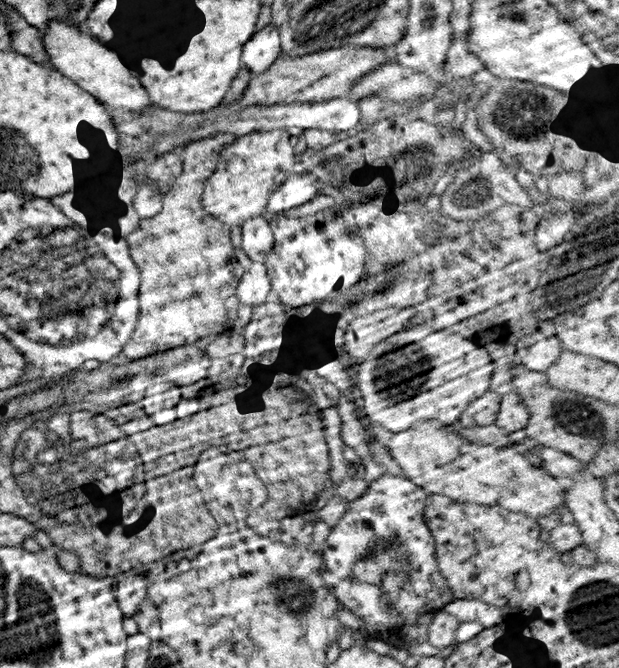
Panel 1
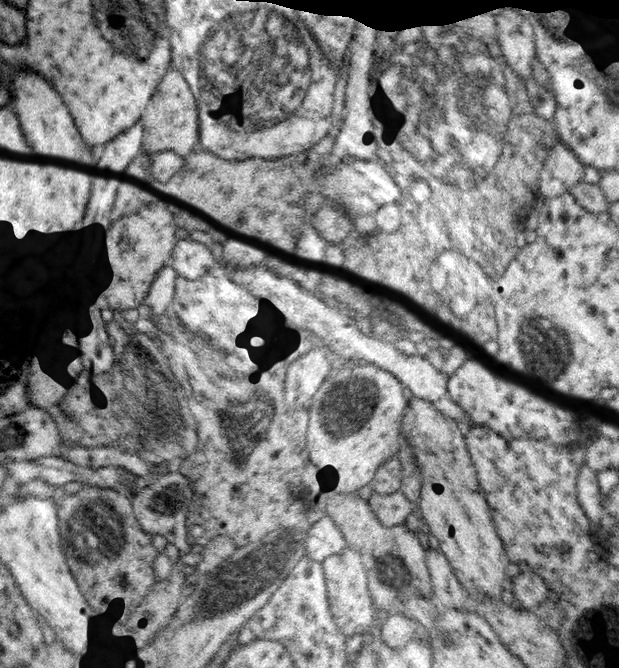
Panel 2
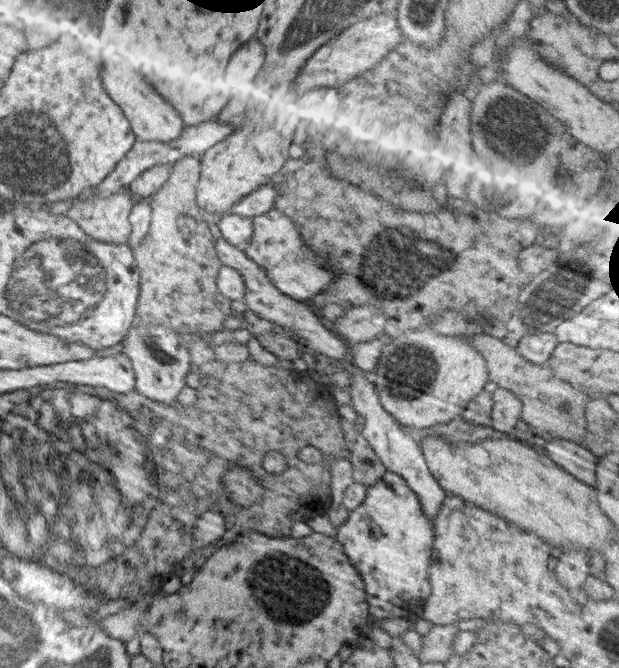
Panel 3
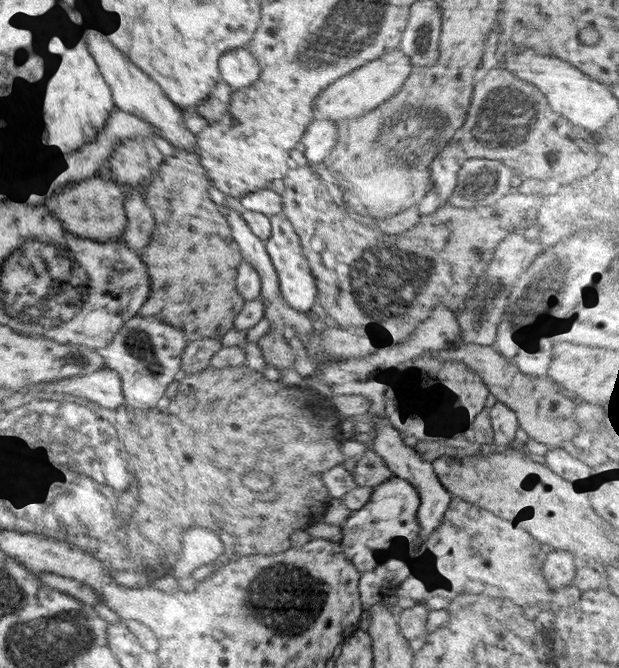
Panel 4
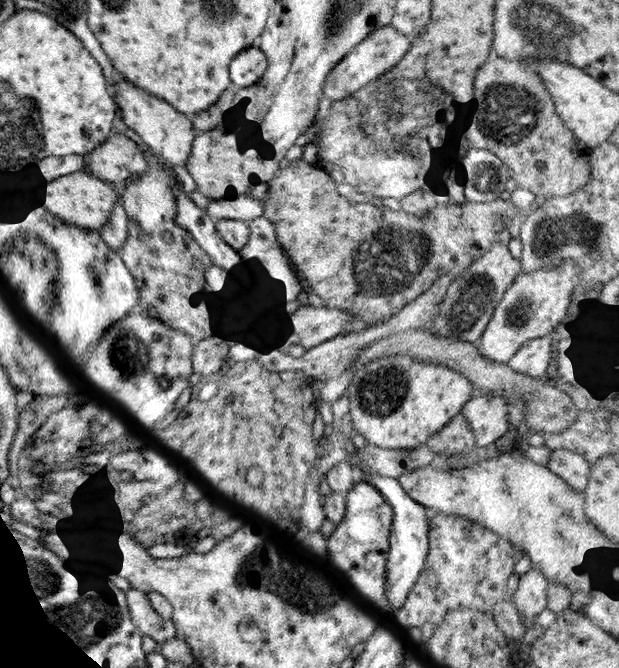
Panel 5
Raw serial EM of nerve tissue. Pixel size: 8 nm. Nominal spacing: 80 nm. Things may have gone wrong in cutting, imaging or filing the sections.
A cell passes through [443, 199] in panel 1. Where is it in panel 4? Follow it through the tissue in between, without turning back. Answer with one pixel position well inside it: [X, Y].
[483, 183]

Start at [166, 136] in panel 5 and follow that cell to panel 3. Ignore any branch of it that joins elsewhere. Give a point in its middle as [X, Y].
[150, 119]

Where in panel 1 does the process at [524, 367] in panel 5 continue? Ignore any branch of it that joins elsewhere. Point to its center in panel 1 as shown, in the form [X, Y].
[539, 352]

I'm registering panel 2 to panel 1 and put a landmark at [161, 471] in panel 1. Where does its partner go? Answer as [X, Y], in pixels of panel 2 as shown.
[450, 201]

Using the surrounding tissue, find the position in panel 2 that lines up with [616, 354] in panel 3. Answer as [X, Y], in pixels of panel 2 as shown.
[330, 619]

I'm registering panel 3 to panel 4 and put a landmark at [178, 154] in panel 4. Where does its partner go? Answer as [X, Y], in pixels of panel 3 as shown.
[179, 171]

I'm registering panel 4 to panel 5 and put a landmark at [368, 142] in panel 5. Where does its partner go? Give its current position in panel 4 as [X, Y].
[362, 161]

